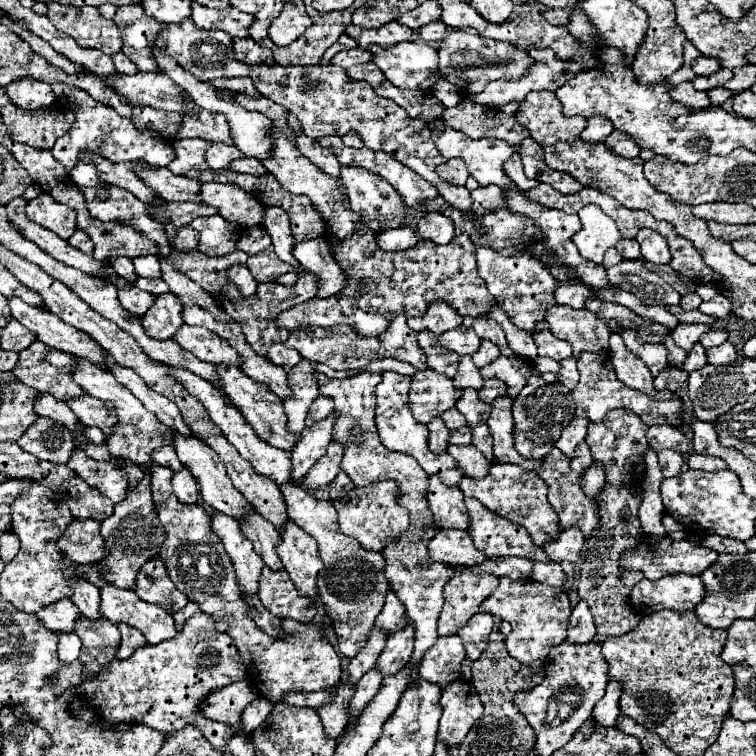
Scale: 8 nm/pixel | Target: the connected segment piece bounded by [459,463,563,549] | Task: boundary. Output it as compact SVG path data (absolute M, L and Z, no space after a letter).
M493 463L491 471L485 479L473 479L473 477L463 477L459 489L465 493L465 497L475 497L479 499L491 513L505 517L507 521L521 525L529 531L531 541L535 543L535 547L541 547L549 541L559 539L561 535L561 527L559 527L559 517L555 517L555 511L551 509L549 501L547 501L547 485L543 481L539 481L537 473L519 467L519 465L511 465L511 463Z

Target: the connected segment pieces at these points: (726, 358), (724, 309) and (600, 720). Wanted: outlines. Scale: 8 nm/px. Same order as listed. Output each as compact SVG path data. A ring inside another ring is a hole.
M725 341L725 343L719 345L719 347L707 349L705 355L707 355L707 361L709 361L711 365L731 365L731 363L735 363L735 359L737 359L737 351L735 351L733 343L729 343L729 341Z
M717 295L711 301L703 301L699 305L699 311L705 315L711 315L715 319L725 319L731 313L731 301L725 295Z
M611 679L607 683L607 693L605 697L599 701L599 705L595 705L595 713L593 713L593 721L597 725L603 727L613 727L617 723L617 717L621 713L619 709L619 697L621 697L621 685L617 679Z

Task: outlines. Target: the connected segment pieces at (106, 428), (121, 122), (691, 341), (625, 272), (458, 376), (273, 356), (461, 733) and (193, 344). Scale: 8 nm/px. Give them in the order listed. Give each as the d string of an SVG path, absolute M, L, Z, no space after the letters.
M91 395L77 397L75 401L69 401L69 405L71 405L73 413L83 421L85 427L97 427L105 433L105 437L109 437L113 427L119 423L115 409L107 411L105 403Z
M53 85L53 93L57 101L71 109L75 113L75 125L53 145L51 155L67 169L71 171L77 165L77 155L81 151L95 151L97 155L119 163L119 161L145 161L153 167L167 167L175 159L175 149L167 139L155 137L153 133L139 131L131 121L119 117L115 109L107 109L107 105L99 105L99 101L93 101L89 93L83 93L81 89L71 89L67 85Z
M677 325L673 329L671 337L673 337L675 345L683 347L685 351L689 351L695 345L695 341L699 341L699 337L703 333L707 333L707 329L711 329L711 327L709 325Z
M641 257L623 259L621 263L609 267L607 279L611 285L637 295L645 305L677 305L681 301L681 295L657 273L649 271Z
M463 355L459 359L459 369L453 377L453 385L459 387L459 389L465 389L465 387L473 387L473 389L481 389L483 385L483 379L479 375L479 369L475 367L475 363L471 361L469 355Z
M275 343L275 345L271 345L271 349L269 349L269 353L267 353L267 359L269 359L273 365L279 365L279 367L283 367L283 369L287 371L287 369L291 369L295 363L301 361L301 355L299 355L299 351L289 349L289 347L285 347L283 343Z
M453 681L447 689L441 691L439 707L443 709L439 721L437 739L447 747L459 745L469 729L483 715L483 703L479 699L479 691L467 681Z
M181 325L179 333L173 337L183 349L191 351L201 361L213 363L213 365L225 365L225 367L239 367L241 369L241 355L217 333L211 333L203 327L189 327Z

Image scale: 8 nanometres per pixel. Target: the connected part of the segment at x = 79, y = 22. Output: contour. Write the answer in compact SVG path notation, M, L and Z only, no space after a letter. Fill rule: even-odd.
M49 3L49 21L73 37L85 49L99 49L107 55L121 51L121 33L111 19L99 15L95 7L71 7Z

